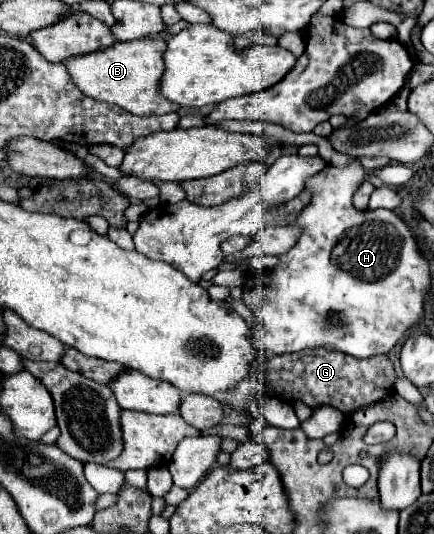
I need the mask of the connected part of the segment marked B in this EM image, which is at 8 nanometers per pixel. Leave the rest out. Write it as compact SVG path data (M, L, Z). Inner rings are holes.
M143 37L129 43L115 41L107 49L65 59L63 63L67 67L71 81L79 87L79 91L83 91L83 95L101 103L119 105L125 111L131 111L133 115L165 115L177 111L179 107L159 95L159 79L165 69L163 51L163 39Z

